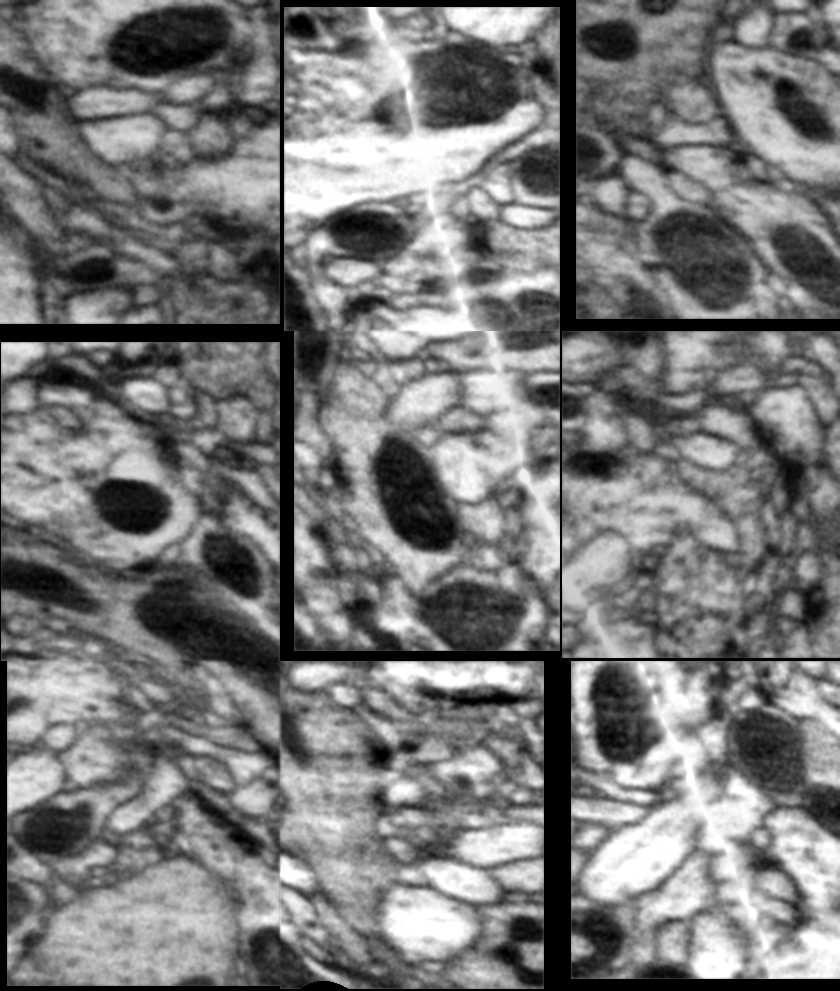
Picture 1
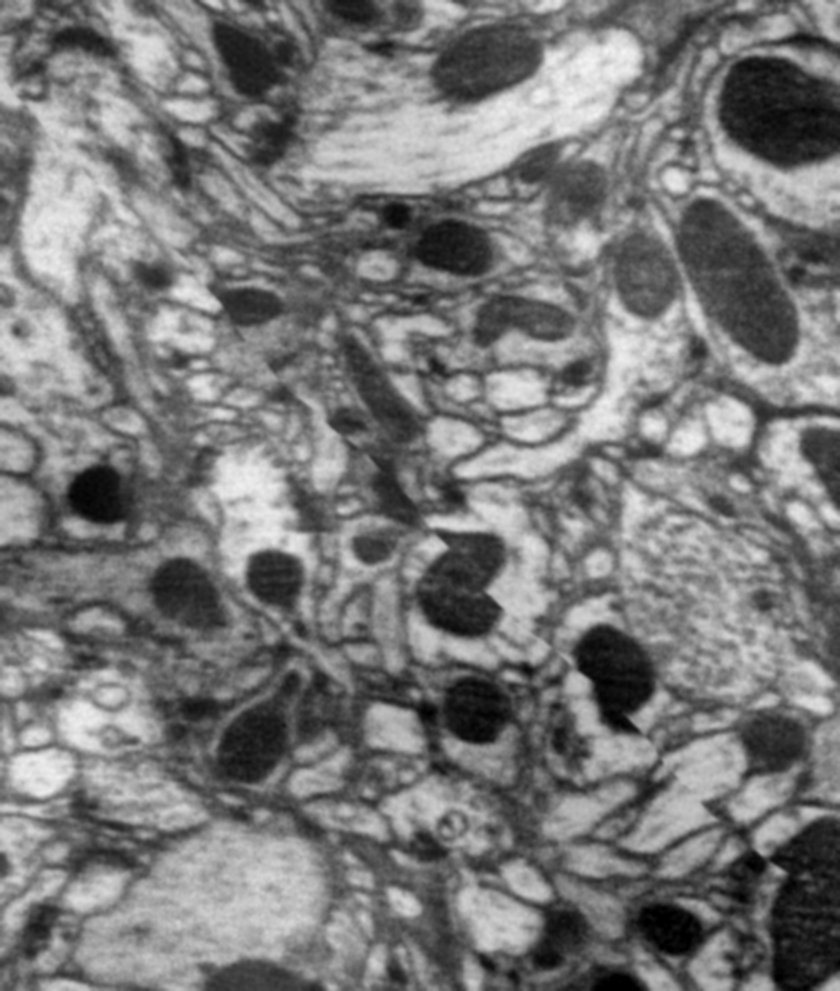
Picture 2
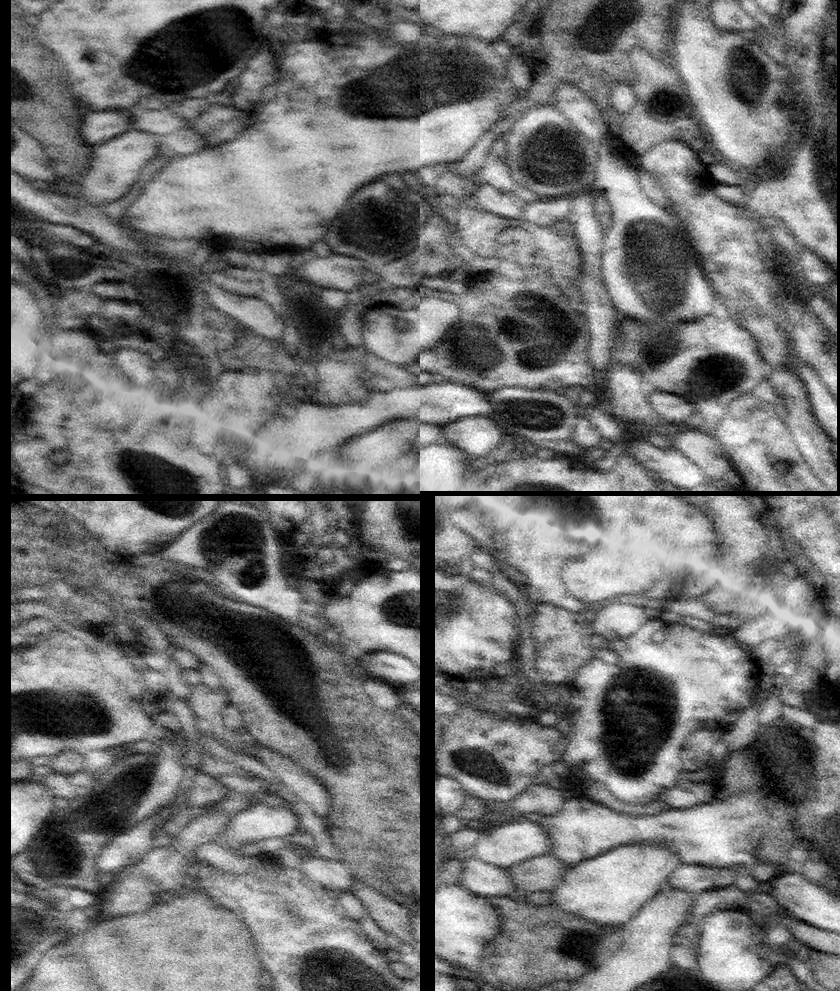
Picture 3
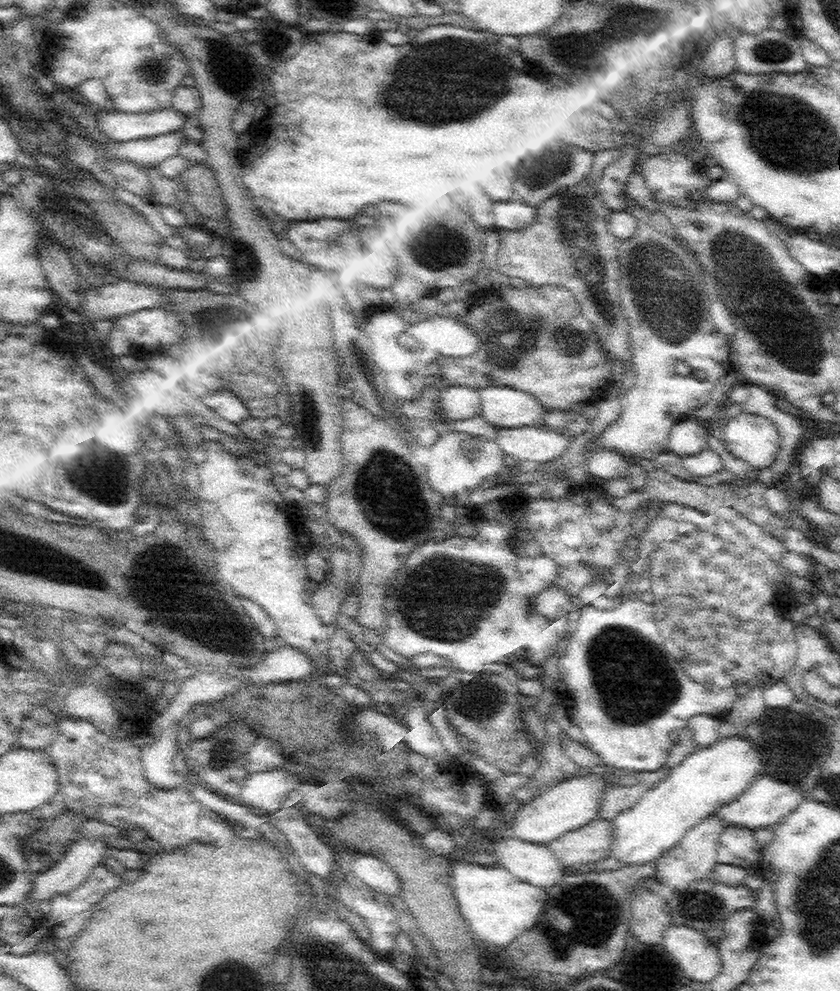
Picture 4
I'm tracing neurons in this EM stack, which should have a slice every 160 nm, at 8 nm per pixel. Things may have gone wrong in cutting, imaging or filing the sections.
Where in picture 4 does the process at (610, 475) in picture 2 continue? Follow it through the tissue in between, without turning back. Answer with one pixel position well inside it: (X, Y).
(606, 465)

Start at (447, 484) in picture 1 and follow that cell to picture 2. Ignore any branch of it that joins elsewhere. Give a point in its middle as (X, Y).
(447, 438)

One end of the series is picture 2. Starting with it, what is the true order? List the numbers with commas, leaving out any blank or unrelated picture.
2, 4, 1, 3

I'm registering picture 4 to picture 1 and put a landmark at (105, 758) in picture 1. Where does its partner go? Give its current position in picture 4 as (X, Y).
(89, 767)

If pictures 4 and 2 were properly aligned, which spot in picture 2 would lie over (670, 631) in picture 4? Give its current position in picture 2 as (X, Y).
(651, 631)

